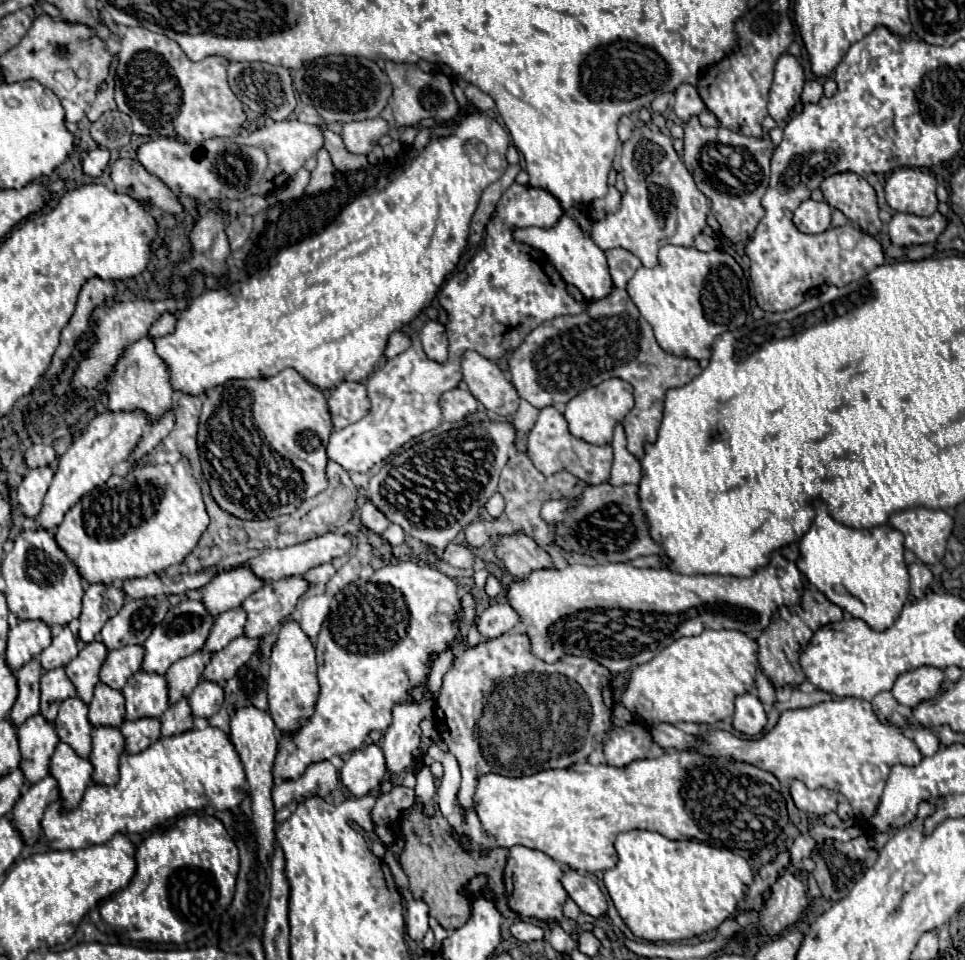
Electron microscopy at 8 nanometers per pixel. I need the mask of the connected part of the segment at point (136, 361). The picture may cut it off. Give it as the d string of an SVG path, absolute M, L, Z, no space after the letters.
M143 338L135 344L131 344L113 372L107 410L111 410L111 412L141 410L141 412L145 412L149 422L155 422L167 410L171 410L171 406L173 406L173 390L171 390L171 382L167 378L167 366L163 366L163 360L155 354L153 342L149 338Z

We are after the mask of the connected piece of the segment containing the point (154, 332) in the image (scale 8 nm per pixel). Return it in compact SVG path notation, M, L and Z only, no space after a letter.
M163 314L163 318L159 318L153 326L151 326L151 336L163 336L173 332L175 328L175 314Z

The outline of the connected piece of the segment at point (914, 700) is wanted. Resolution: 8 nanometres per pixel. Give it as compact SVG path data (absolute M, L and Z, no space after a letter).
M921 666L921 668L915 668L911 672L901 674L897 678L895 686L891 688L891 694L903 706L913 708L921 700L935 698L943 680L945 680L943 670L939 670L935 666Z

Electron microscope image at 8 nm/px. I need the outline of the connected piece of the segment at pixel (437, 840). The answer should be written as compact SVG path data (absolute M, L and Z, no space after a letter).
M419 800L413 802L413 806L409 808L409 814L403 814L403 822L411 822L411 826L401 826L401 836L405 838L405 846L403 846L403 852L399 856L399 864L401 864L403 872L409 878L409 890L411 890L411 894L417 900L423 900L429 906L431 916L445 930L455 930L455 928L463 926L467 922L467 918L469 918L469 912L471 912L471 900L465 894L461 894L463 886L475 874L481 874L481 872L483 874L493 874L493 870L503 872L503 868L507 864L509 850L507 848L491 848L491 850L475 850L475 852L463 850L463 846L461 846L461 834L455 828L451 828L447 822L445 822L445 828L443 828L443 824L437 818L425 818L423 816L423 804Z

